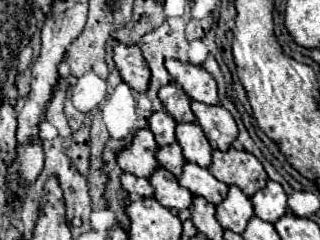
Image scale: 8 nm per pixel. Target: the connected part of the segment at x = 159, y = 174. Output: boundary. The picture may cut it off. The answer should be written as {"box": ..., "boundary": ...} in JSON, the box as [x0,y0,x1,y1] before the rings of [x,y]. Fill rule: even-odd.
{"box":[148,167,192,211],"boundary":[[[156,167],[148,181],[154,187],[154,199],[162,203],[164,207],[180,211],[192,205],[192,193],[188,189],[182,189],[176,177],[170,171],[166,171],[164,167]]]}

